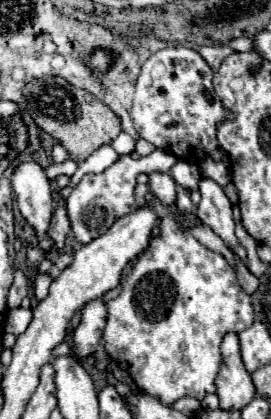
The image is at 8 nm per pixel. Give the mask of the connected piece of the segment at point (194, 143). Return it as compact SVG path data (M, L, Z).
M164 48L152 54L138 76L130 110L140 138L186 162L200 162L208 156L218 146L216 122L232 116L214 94L212 74L202 56L190 48Z

